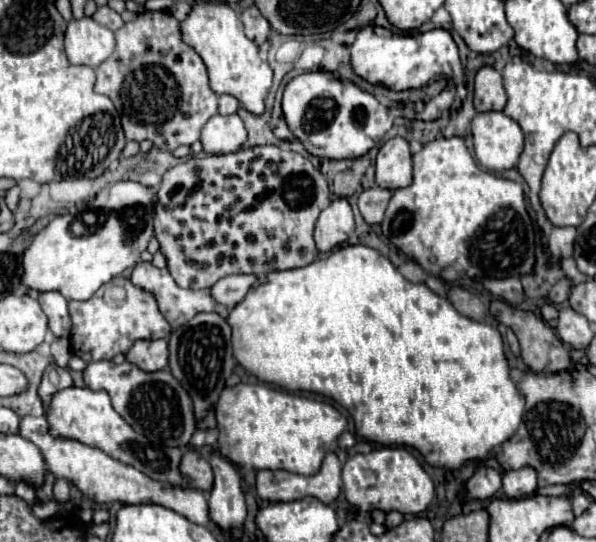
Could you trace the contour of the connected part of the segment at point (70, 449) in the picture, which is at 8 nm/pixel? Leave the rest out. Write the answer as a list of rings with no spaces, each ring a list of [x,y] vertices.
[[[25,415],[21,417],[19,423],[19,435],[29,439],[31,443],[35,443],[43,457],[45,457],[45,465],[47,469],[55,475],[55,477],[63,477],[69,479],[71,483],[75,483],[87,497],[91,497],[97,503],[109,503],[109,501],[119,501],[119,503],[131,503],[131,505],[141,505],[141,503],[153,503],[153,505],[161,505],[167,509],[173,509],[175,513],[187,517],[193,523],[211,525],[209,519],[209,509],[207,509],[207,499],[201,491],[183,487],[183,489],[173,489],[171,485],[153,481],[149,477],[145,477],[141,471],[133,469],[131,465],[125,465],[121,461],[111,459],[109,455],[101,453],[101,449],[93,449],[89,445],[83,445],[75,439],[65,439],[65,437],[53,437],[49,433],[49,421],[45,415]]]

